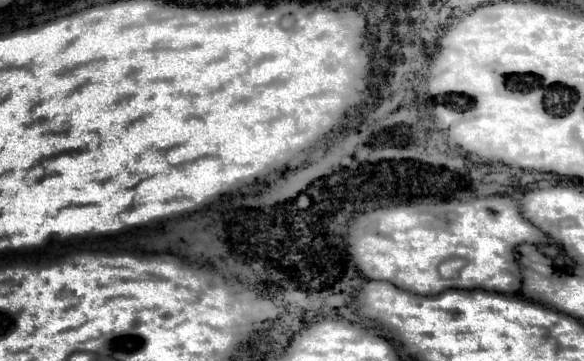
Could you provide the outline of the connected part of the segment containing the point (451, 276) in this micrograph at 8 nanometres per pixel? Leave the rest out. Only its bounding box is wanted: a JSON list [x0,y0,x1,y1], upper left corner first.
[346,195,568,295]

